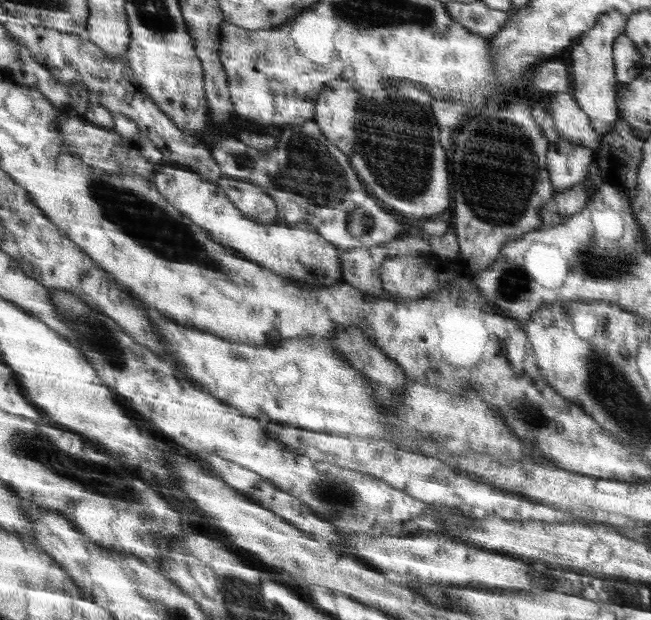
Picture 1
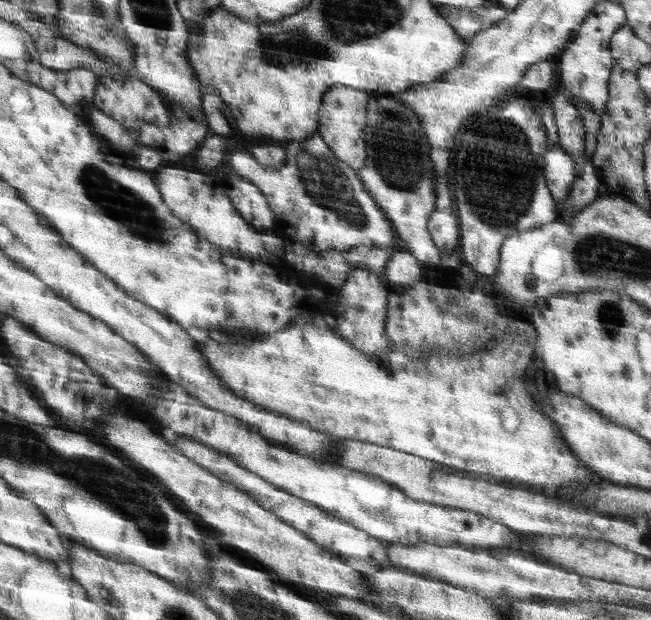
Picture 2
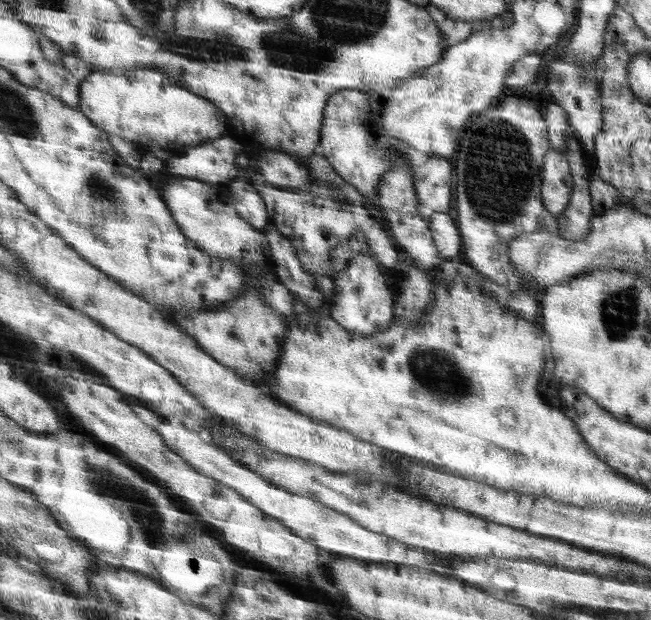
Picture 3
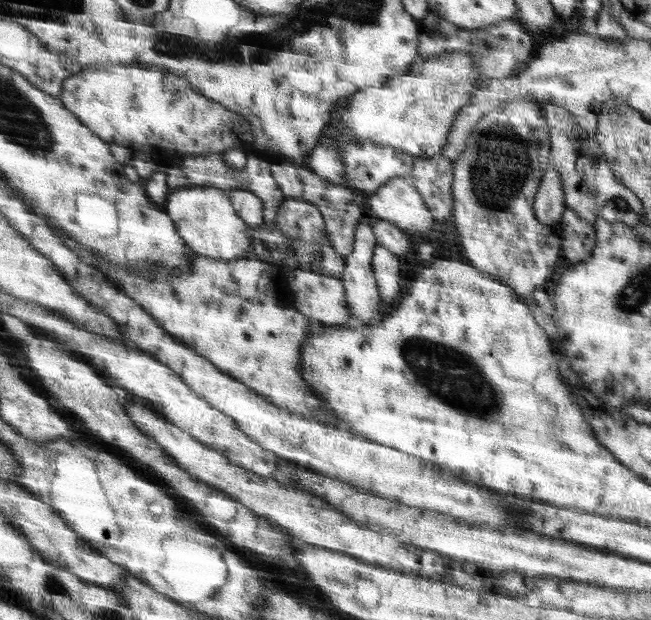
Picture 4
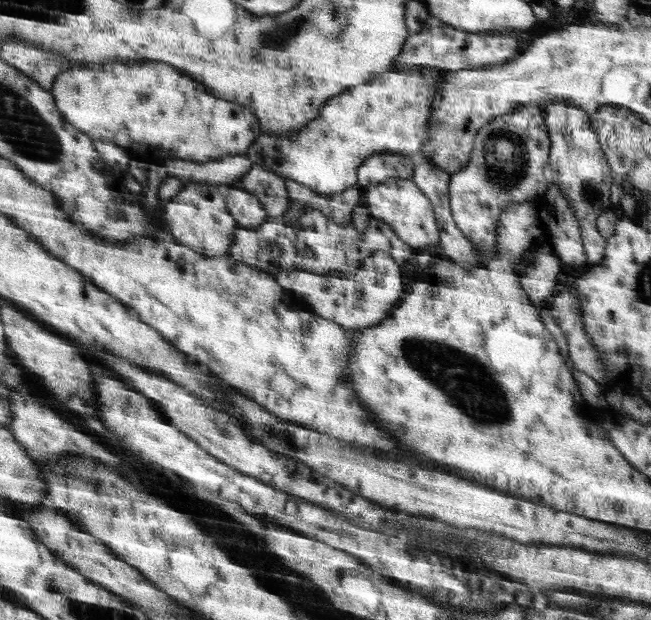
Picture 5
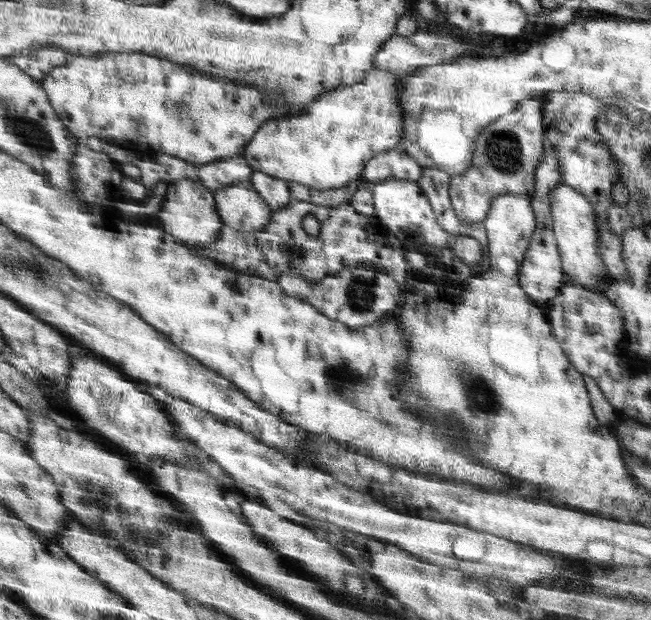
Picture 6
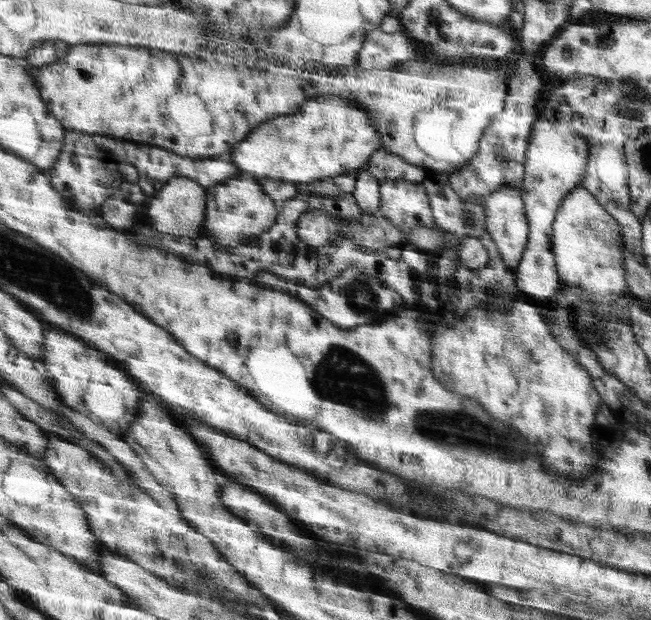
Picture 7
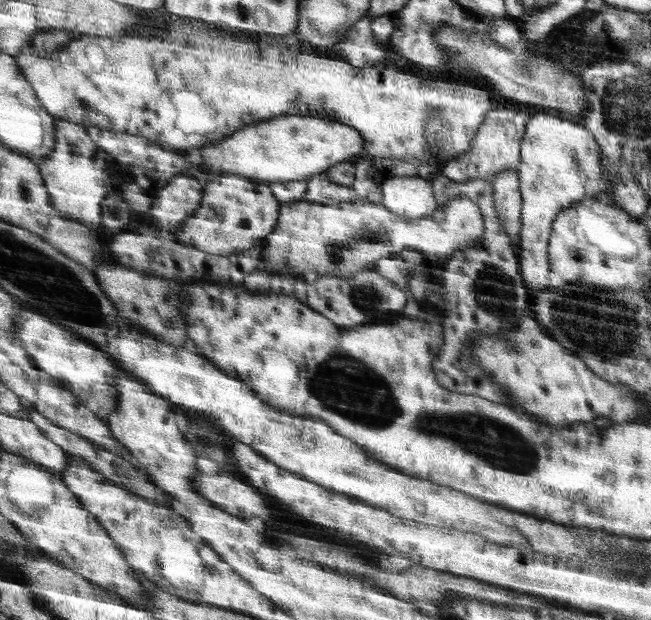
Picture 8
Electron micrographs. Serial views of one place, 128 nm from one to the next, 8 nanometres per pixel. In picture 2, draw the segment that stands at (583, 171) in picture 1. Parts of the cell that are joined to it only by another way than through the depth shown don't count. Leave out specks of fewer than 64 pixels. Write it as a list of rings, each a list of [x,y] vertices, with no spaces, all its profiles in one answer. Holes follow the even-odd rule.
[[[555,146],[546,155],[545,164],[546,180],[553,193],[554,201],[556,205],[564,203],[577,179],[574,160],[560,146]]]

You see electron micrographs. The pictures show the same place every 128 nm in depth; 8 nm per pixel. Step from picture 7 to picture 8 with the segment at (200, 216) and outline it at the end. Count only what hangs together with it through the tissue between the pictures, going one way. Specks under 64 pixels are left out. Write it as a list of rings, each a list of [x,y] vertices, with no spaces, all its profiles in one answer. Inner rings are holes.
[[[174,176],[166,188],[158,191],[158,196],[153,196],[154,204],[151,205],[150,216],[157,222],[158,228],[174,232],[196,214],[204,200],[204,182],[190,176]]]

